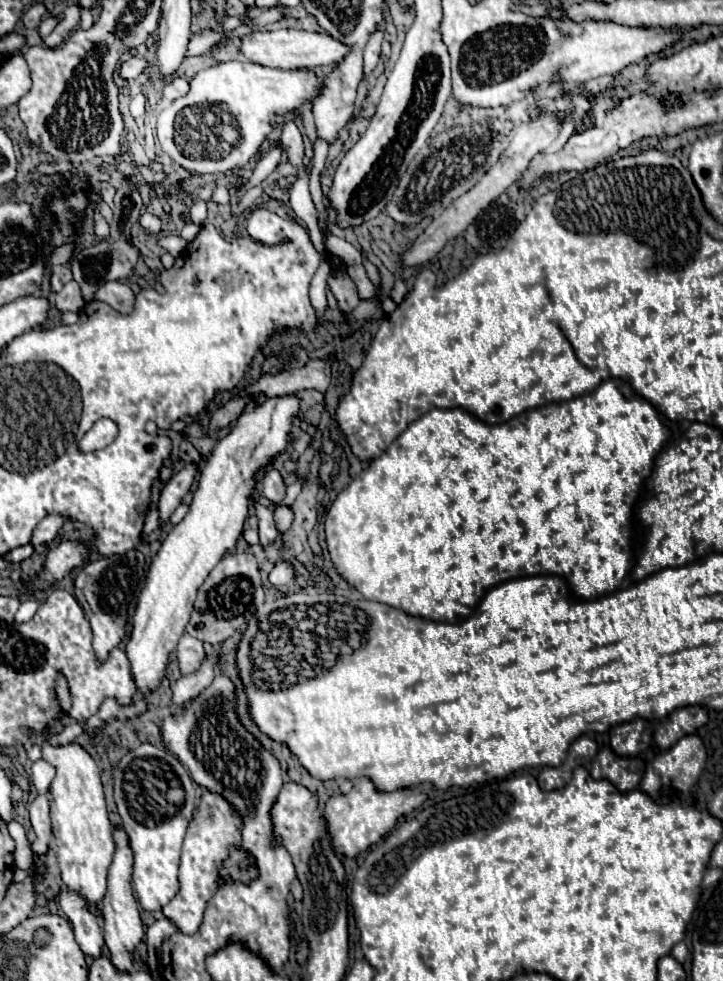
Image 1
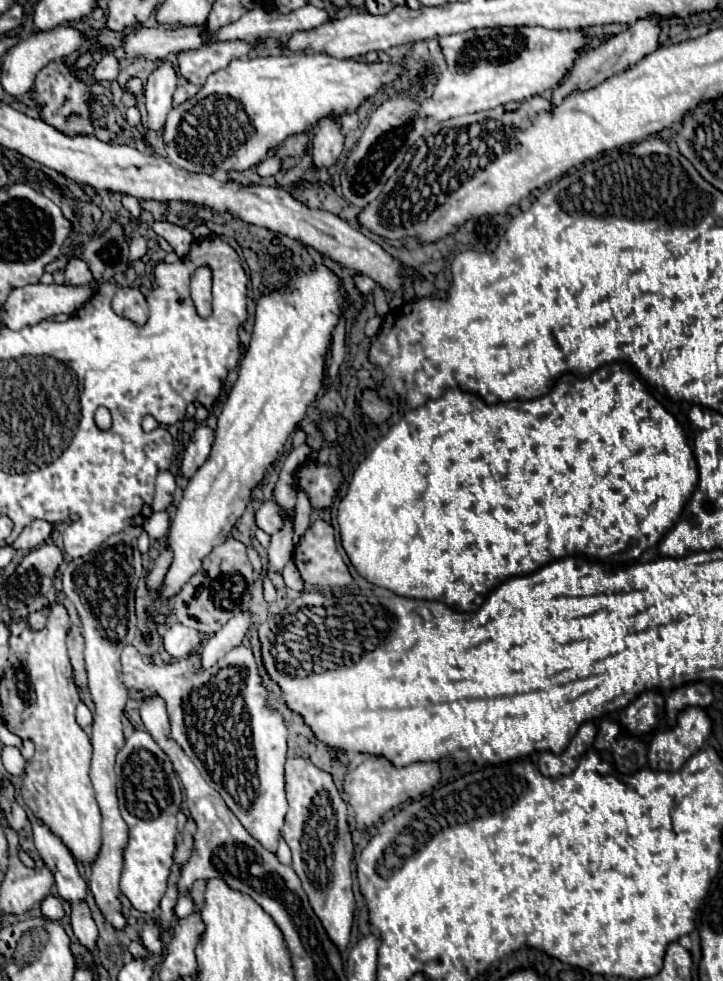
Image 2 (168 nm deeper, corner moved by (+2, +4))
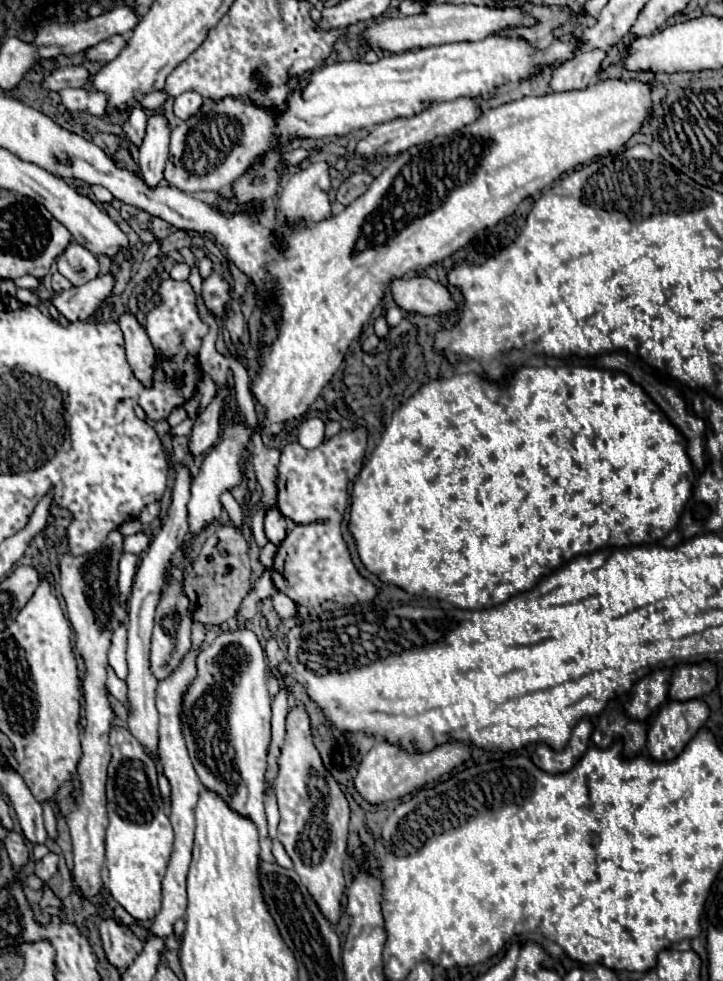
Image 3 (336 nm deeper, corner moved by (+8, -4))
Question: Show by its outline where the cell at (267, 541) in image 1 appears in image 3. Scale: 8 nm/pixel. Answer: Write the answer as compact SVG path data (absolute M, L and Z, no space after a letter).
M269 509L265 515L265 535L273 545L281 545L287 535L287 523L279 509Z

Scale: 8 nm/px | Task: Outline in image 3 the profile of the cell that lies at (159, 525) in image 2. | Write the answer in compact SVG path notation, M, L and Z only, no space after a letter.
M137 533L131 537L125 537L125 551L131 551L135 555L141 555L143 551L147 551L151 539L145 533Z

